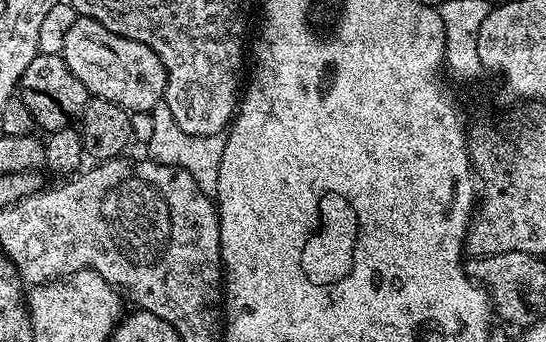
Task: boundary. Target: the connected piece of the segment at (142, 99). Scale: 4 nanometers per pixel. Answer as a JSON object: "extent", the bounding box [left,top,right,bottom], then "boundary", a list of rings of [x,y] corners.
{"extent":[60,17,167,114],"boundary":[[[78,17],[75,23],[71,23],[71,31],[67,31],[67,39],[63,39],[60,55],[71,75],[75,75],[93,97],[113,101],[130,114],[152,114],[153,108],[164,98],[167,71],[159,55],[135,39],[115,35],[95,19]]]}

